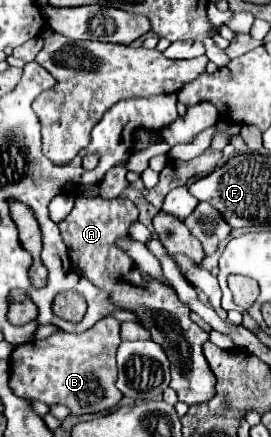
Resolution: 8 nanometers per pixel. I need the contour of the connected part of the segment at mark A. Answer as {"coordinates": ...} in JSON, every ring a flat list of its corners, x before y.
{"coordinates":[[93,197,75,201,71,213,57,225,77,273,97,285,97,289,109,293,109,297,113,297,123,311,133,313,137,321,151,333,151,339,165,349,171,363,169,387,179,395,179,401,187,405,209,401,215,395,215,375,211,373,201,349,209,335,189,319,191,309,179,301,173,287,147,275,127,255,127,251,117,245,117,239,131,237,129,227,137,221,137,217,137,207,127,199,119,197,105,201,101,197]]}

